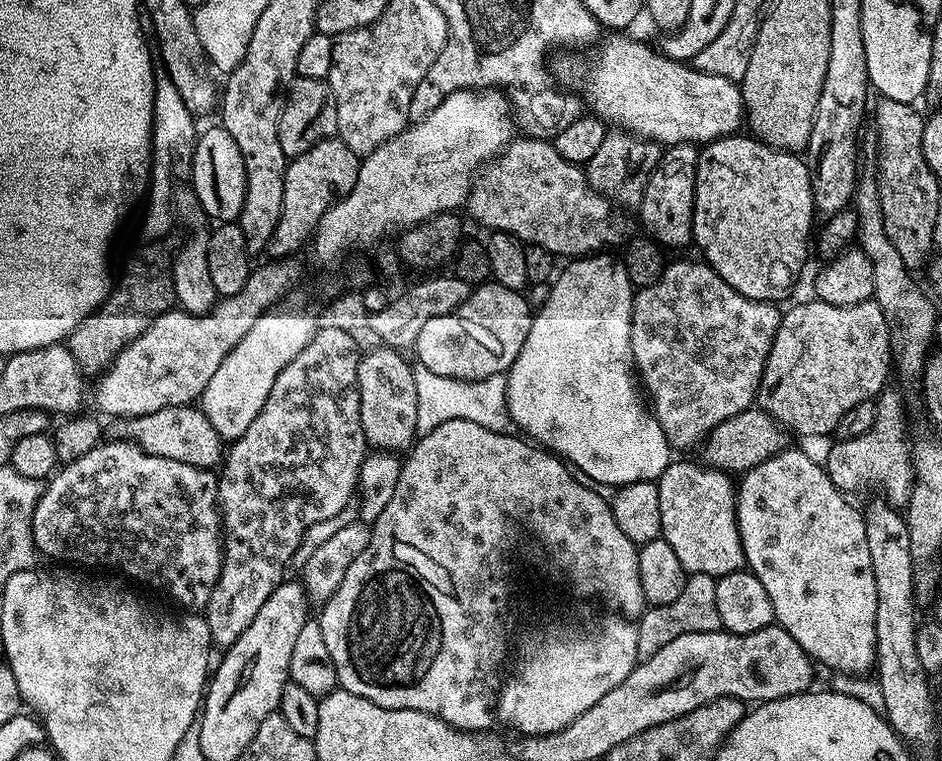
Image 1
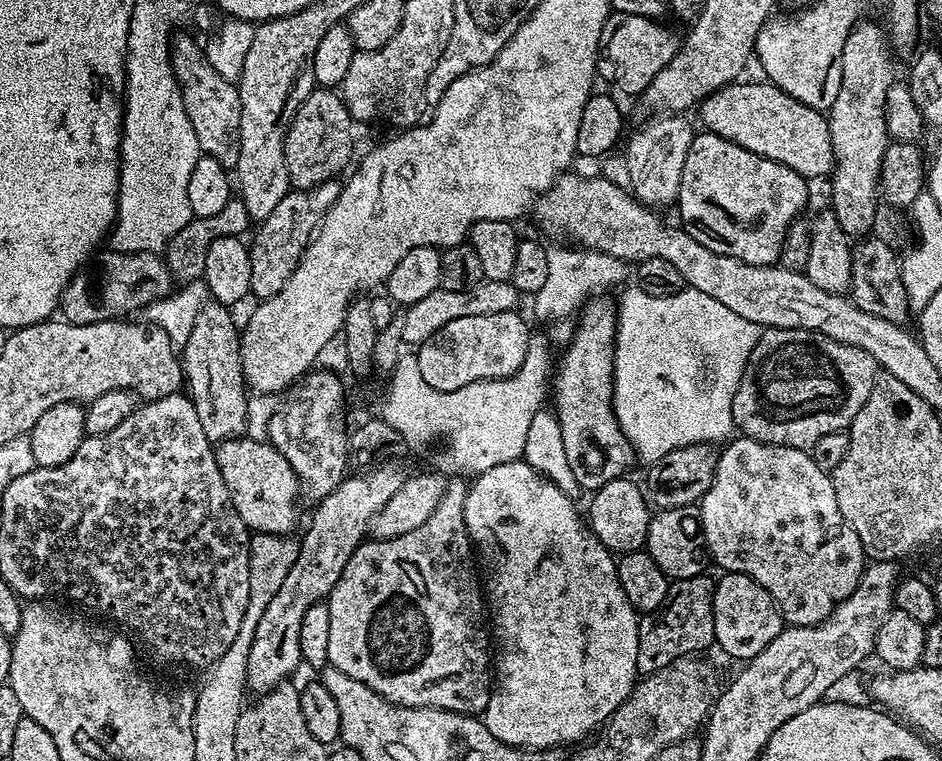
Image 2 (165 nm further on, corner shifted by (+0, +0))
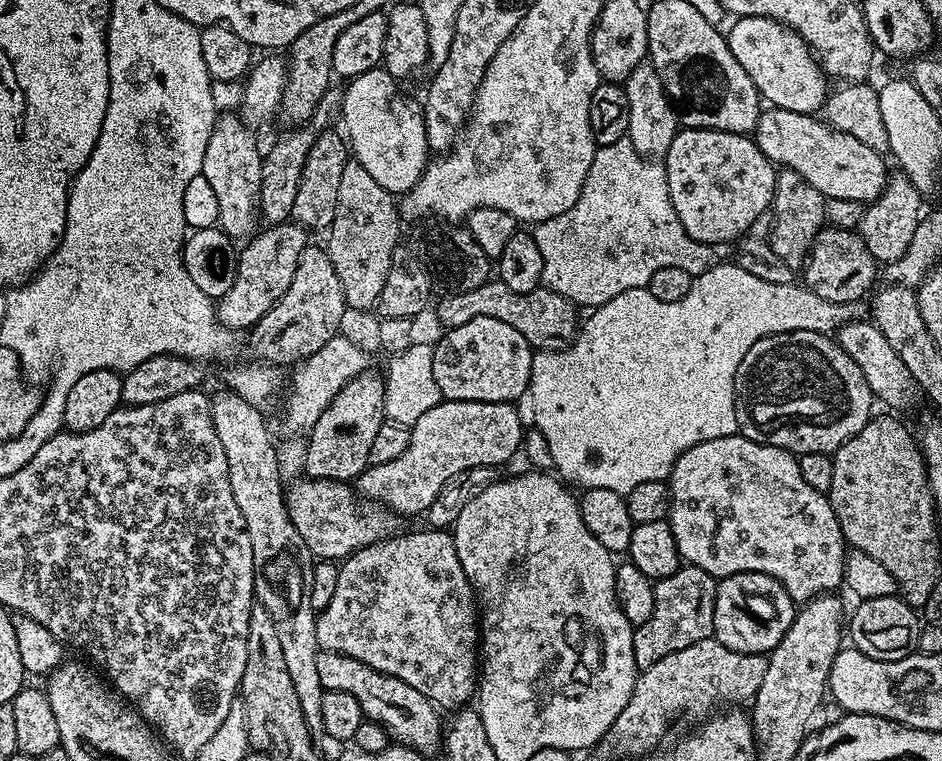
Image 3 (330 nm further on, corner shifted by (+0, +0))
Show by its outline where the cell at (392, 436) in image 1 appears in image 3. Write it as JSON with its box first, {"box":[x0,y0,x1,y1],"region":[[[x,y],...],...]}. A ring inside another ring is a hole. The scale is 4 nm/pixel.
{"box":[326,158,401,312],"region":[[[354,158],[349,159],[346,170],[342,170],[342,182],[338,189],[338,210],[334,210],[334,222],[332,227],[327,229],[326,236],[328,236],[328,244],[326,243],[326,251],[330,262],[334,262],[334,274],[338,274],[338,282],[342,282],[342,290],[344,291],[344,303],[349,309],[352,308],[356,312],[364,312],[375,309],[376,303],[378,302],[378,294],[382,294],[382,286],[386,286],[386,274],[390,274],[390,262],[392,261],[392,255],[394,250],[401,243],[400,240],[400,218],[396,214],[396,208],[398,212],[398,204],[394,201],[393,193],[387,192],[382,186],[378,186],[378,182],[374,182],[374,178],[370,178],[370,174],[367,172],[362,165],[357,162]]]}

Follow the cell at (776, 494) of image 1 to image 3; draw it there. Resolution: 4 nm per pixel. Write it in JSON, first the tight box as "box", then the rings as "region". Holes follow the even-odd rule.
{"box":[666,436,846,602],"region":[[[723,436],[722,438],[714,438],[713,440],[703,440],[698,442],[698,446],[690,446],[690,450],[686,450],[674,462],[672,474],[666,481],[670,503],[668,506],[667,522],[672,527],[674,534],[674,542],[680,551],[681,561],[687,562],[691,567],[701,568],[717,578],[725,576],[733,576],[739,572],[761,572],[767,576],[772,576],[786,590],[786,594],[790,594],[793,602],[803,602],[811,600],[814,596],[831,593],[836,587],[844,584],[844,557],[846,555],[846,541],[838,518],[832,509],[832,503],[828,501],[827,495],[818,490],[814,490],[814,486],[810,486],[810,482],[806,482],[806,478],[802,478],[799,459],[793,453],[782,450],[778,446],[770,446],[769,444],[759,444],[753,440],[747,440],[745,436]]]}

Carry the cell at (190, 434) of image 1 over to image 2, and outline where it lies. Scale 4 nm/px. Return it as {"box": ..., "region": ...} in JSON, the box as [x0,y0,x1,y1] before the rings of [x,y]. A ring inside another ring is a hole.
{"box":[215,438,302,537],"region":[[[237,438],[235,440],[222,440],[215,445],[216,461],[218,470],[222,470],[222,478],[230,490],[230,498],[234,502],[234,510],[242,518],[242,522],[253,533],[264,532],[266,535],[276,535],[287,537],[296,531],[296,519],[300,512],[296,509],[296,499],[301,499],[302,489],[300,479],[292,469],[290,462],[282,458],[282,454],[271,444],[262,440],[250,440],[247,438]]]}

